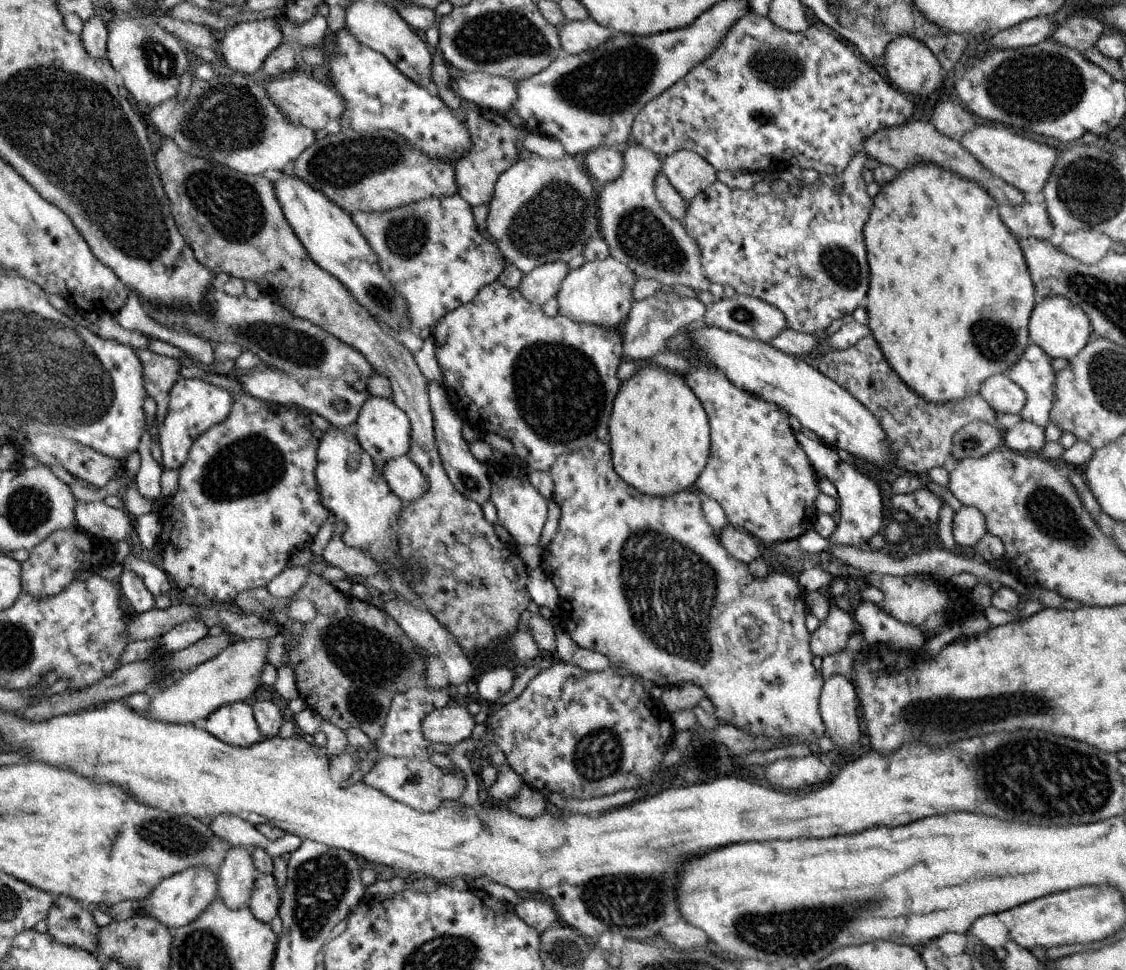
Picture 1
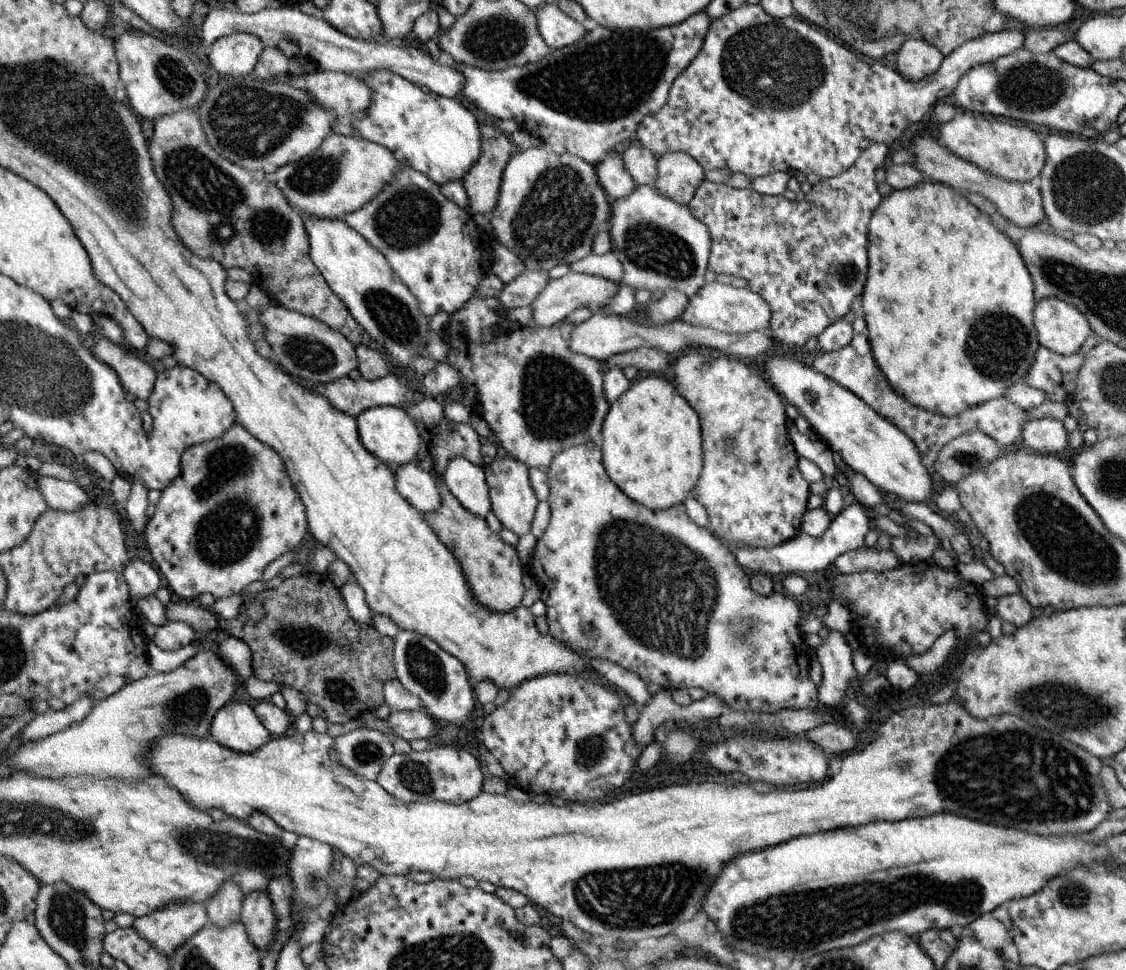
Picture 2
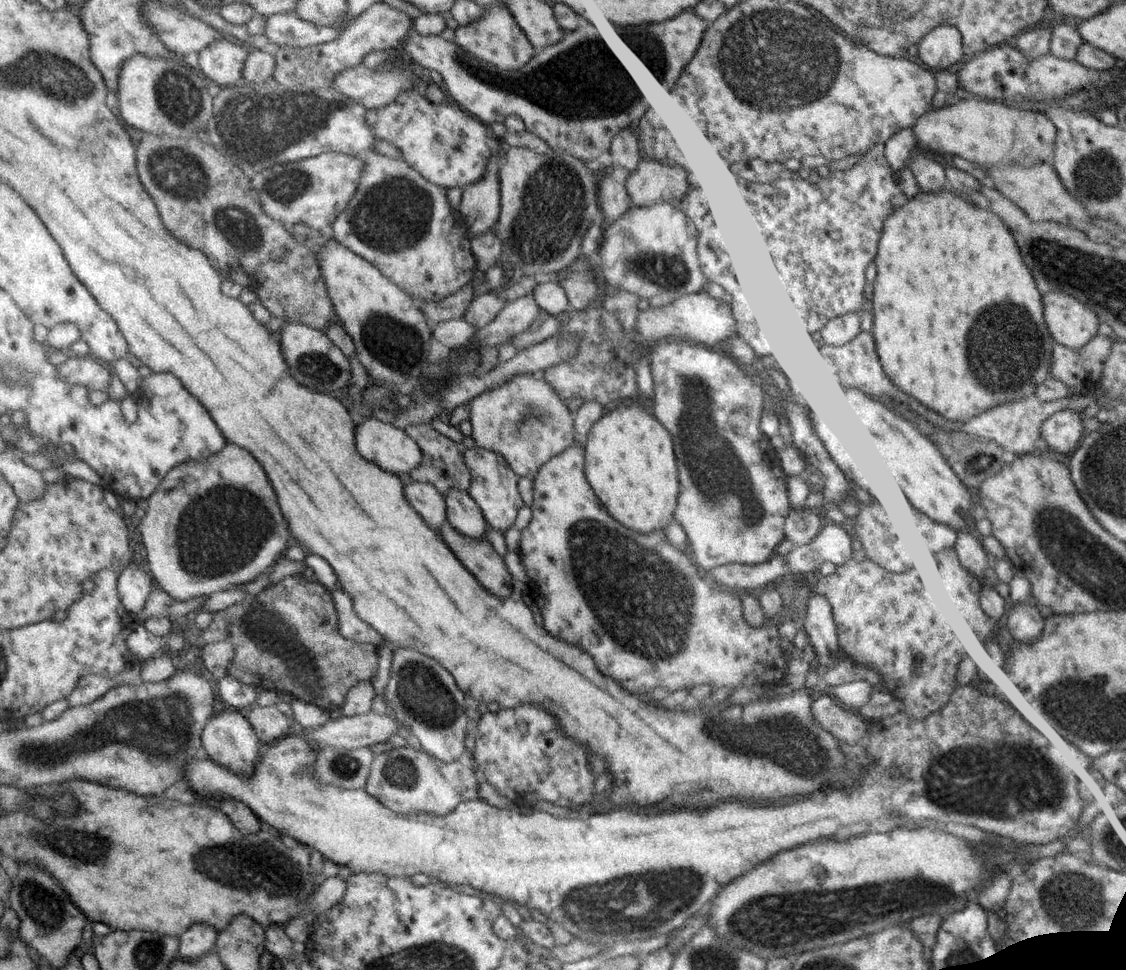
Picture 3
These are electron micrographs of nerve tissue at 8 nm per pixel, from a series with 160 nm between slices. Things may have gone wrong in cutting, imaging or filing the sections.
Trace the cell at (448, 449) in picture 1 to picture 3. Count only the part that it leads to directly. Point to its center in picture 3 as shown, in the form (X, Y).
(466, 515)

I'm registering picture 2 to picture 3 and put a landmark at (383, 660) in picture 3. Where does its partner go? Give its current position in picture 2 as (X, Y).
(388, 657)

